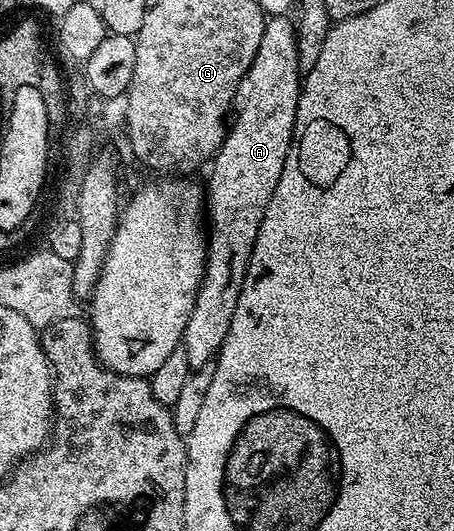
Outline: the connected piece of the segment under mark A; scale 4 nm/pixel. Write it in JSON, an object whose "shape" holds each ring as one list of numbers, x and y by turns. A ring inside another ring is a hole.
{"shape":[[288,16,269,17,254,62,250,64,249,70,237,86,234,101,236,123,233,126,231,123,227,127,220,149,216,151,210,162,212,175,208,178,208,186,206,182,208,255,204,261,202,284,194,300,194,312,190,312,190,320,186,320,186,332,182,343,182,349,186,352,186,360,192,371,202,368,202,364,216,361,216,355,220,353,222,344,226,340,226,332,230,332,230,320,234,320,234,308,238,308,242,280,248,271,252,245,258,240,258,228,262,224,266,204,270,204,270,196,274,196,274,188,278,188,278,180,282,180,282,168,292,147,292,130,297,124,296,109,302,89,302,73,297,55,296,28,293,19]]}

